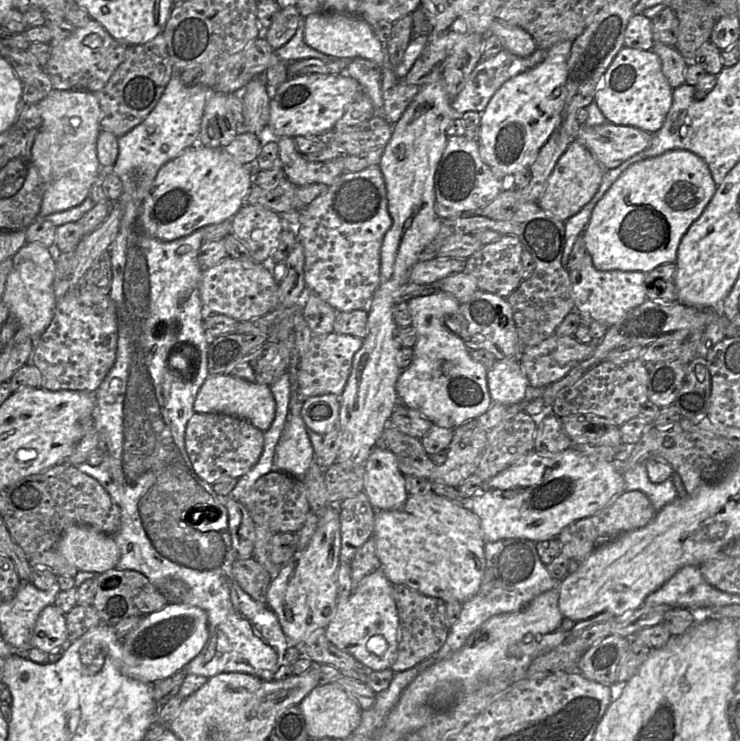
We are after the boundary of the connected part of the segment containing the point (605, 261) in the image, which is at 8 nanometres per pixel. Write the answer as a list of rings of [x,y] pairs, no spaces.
[[[672,150],[631,165],[598,201],[582,233],[586,252],[595,268],[649,273],[660,265],[676,263],[682,238],[703,213],[716,189],[707,163],[688,150]]]

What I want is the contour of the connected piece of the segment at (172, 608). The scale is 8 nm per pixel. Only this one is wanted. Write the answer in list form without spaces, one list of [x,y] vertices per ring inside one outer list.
[[[168,603],[163,609],[142,617],[135,629],[122,640],[122,672],[147,684],[168,679],[194,659],[204,648],[209,637],[208,615],[195,606]]]

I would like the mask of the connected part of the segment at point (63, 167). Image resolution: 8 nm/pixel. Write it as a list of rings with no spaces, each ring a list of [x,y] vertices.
[[[55,90],[40,102],[42,125],[32,146],[32,159],[43,183],[38,218],[80,205],[99,174],[97,138],[101,130],[100,105],[95,93],[86,90]]]

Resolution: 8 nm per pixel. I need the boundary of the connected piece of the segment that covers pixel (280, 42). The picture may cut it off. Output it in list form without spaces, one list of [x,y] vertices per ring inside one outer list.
[[[297,6],[280,9],[263,37],[274,50],[284,46],[295,34],[302,19]]]

